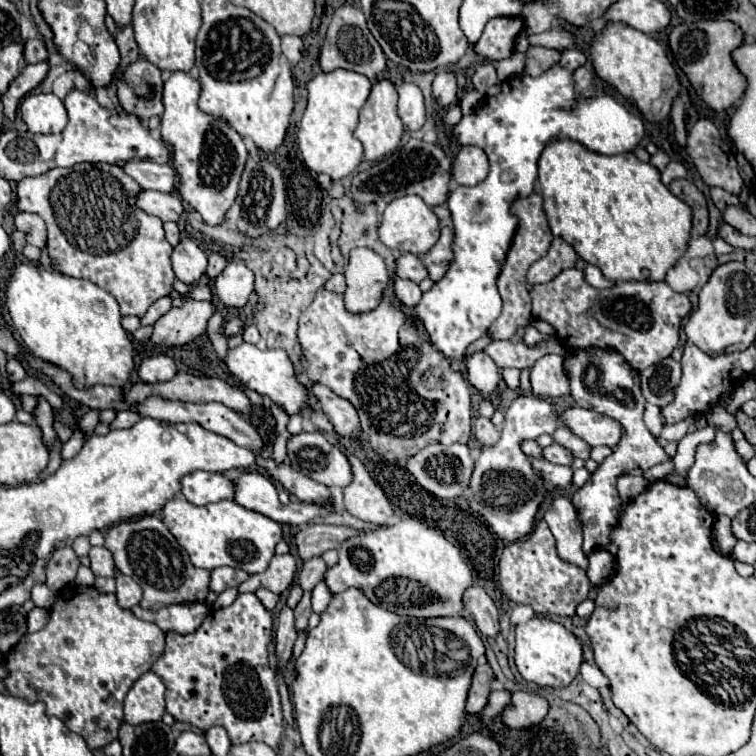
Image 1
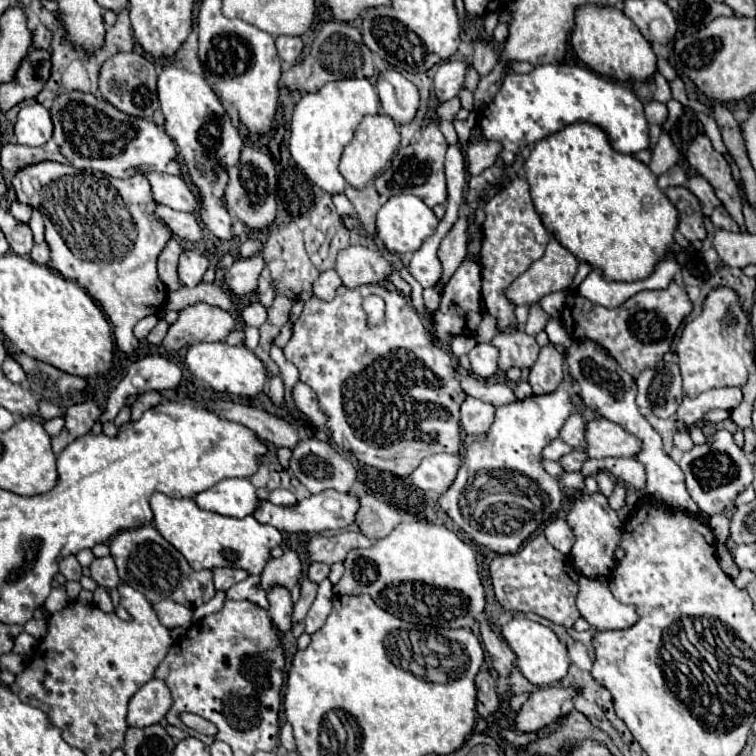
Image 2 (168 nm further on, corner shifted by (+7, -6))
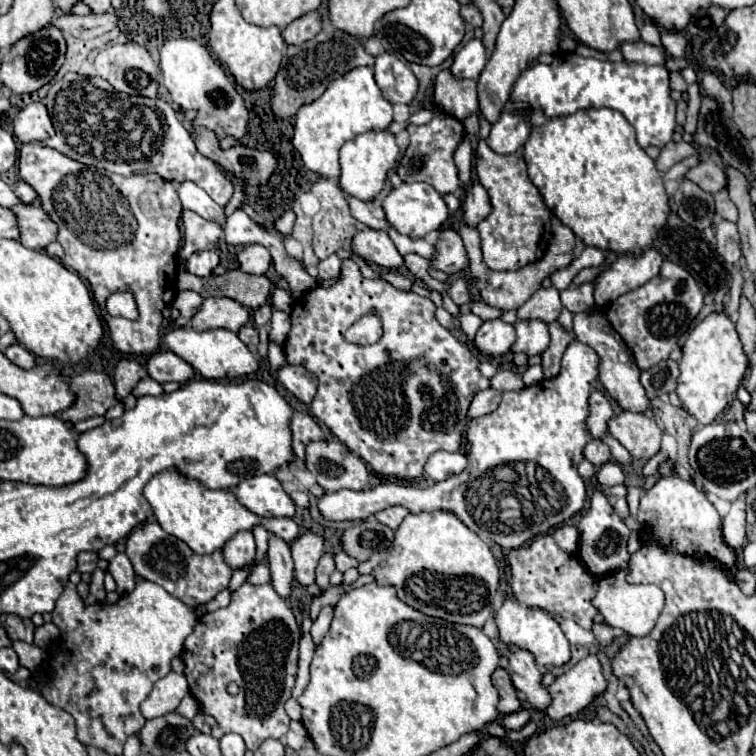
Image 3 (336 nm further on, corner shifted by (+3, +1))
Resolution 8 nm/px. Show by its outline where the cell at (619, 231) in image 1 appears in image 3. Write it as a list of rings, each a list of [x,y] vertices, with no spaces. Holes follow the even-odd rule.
[[[590,108],[590,110],[578,110],[576,114],[570,114],[570,116],[550,118],[546,124],[542,124],[542,126],[538,126],[538,128],[532,128],[530,138],[528,138],[526,144],[524,144],[524,162],[526,162],[526,166],[528,166],[528,176],[530,176],[530,180],[534,182],[534,186],[536,186],[538,192],[540,192],[540,196],[544,198],[544,204],[558,216],[558,220],[560,220],[564,226],[570,226],[570,230],[572,230],[586,246],[594,246],[594,248],[608,250],[608,252],[614,252],[614,254],[634,254],[634,256],[640,256],[640,252],[644,252],[644,250],[656,240],[658,232],[666,226],[670,206],[668,206],[668,194],[666,194],[664,184],[662,184],[662,174],[656,170],[654,160],[638,146],[638,142],[636,142],[636,138],[634,138],[634,128],[632,128],[632,124],[630,124],[618,110],[612,110],[612,108]]]

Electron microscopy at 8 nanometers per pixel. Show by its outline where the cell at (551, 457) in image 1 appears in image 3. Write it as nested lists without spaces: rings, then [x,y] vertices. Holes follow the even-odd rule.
[[[592,438],[586,446],[584,446],[584,458],[588,460],[588,462],[592,462],[596,468],[600,468],[602,464],[606,464],[606,462],[610,462],[612,460],[612,454],[610,454],[610,450],[608,450],[608,446],[604,444],[604,442],[600,442],[600,440],[596,440],[596,438]]]

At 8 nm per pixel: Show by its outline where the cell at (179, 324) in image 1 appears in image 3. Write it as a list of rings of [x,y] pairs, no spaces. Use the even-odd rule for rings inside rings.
[[[206,298],[200,304],[198,312],[192,316],[190,326],[196,332],[214,328],[226,328],[230,332],[238,332],[248,322],[248,318],[250,318],[248,310],[232,298]]]

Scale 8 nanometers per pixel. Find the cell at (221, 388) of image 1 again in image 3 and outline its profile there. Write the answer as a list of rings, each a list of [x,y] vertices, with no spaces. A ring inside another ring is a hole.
[[[294,412],[290,420],[290,430],[292,430],[292,450],[298,460],[304,460],[304,446],[312,440],[324,440],[324,432],[320,426],[314,422],[310,414],[304,412]]]

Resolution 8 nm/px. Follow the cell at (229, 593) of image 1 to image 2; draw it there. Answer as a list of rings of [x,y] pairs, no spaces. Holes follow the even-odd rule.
[[[250,575],[246,581],[232,585],[226,591],[228,599],[246,599],[252,601],[264,609],[268,609],[268,599],[266,599],[266,591],[260,587],[260,577],[258,575]]]

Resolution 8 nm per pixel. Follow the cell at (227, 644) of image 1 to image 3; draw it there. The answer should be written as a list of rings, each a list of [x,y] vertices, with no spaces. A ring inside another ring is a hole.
[[[242,584],[232,592],[228,606],[198,618],[192,634],[184,642],[180,658],[200,712],[218,720],[218,726],[212,728],[214,738],[228,732],[240,734],[246,748],[254,752],[264,740],[278,740],[288,732],[290,718],[284,704],[290,698],[296,678],[298,642],[300,628],[294,614],[270,584]],[[230,682],[238,684],[238,694],[228,692]]]

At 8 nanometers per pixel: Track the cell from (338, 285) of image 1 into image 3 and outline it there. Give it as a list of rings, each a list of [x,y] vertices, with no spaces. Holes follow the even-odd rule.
[[[332,254],[318,264],[318,272],[320,272],[318,276],[322,280],[334,280],[340,276],[340,268],[342,268],[342,260],[336,254]]]

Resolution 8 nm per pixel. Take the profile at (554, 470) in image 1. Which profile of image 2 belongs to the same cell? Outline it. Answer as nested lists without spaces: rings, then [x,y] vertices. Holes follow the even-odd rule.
[[[564,473],[562,477],[558,477],[566,487],[572,487],[572,489],[584,489],[584,475],[582,473]]]

